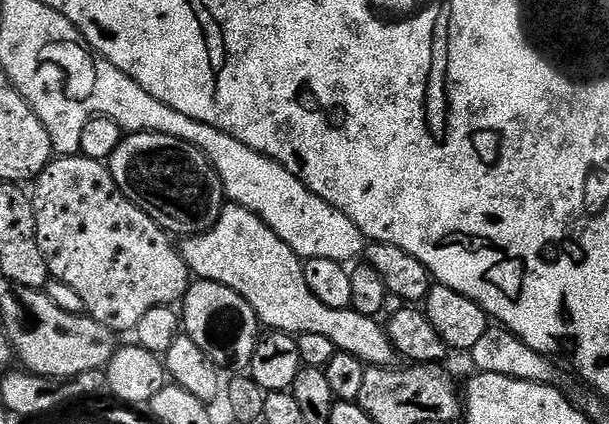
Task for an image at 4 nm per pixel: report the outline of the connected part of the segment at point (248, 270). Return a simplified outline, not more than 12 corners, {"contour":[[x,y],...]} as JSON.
{"contour":[[246,207],[182,238],[197,279],[235,289],[269,331],[323,333],[398,362],[372,315],[327,309],[301,256]]}

